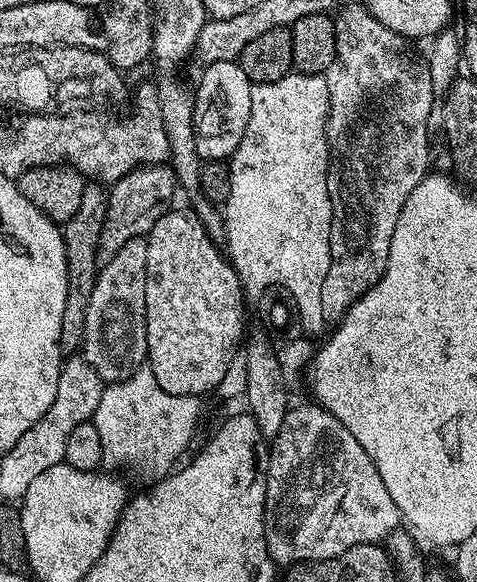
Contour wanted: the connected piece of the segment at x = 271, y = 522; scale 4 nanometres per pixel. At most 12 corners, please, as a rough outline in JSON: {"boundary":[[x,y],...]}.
{"boundary":[[289,406],[268,457],[278,565],[387,540],[402,520],[354,433]]}

